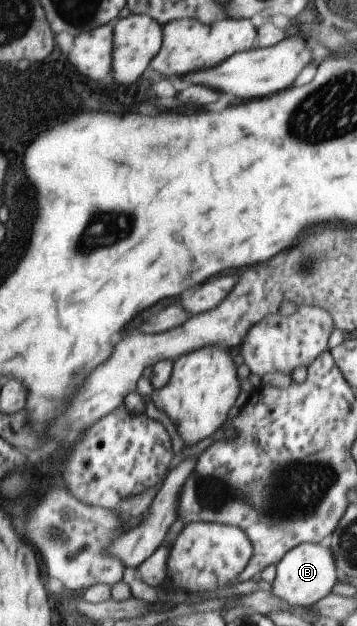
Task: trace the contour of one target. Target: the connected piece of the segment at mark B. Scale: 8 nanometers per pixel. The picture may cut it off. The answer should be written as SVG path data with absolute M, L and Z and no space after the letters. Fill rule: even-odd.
M302 543L290 549L276 564L275 575L271 583L271 593L300 610L316 604L326 596L336 582L335 556L328 546L321 543Z

